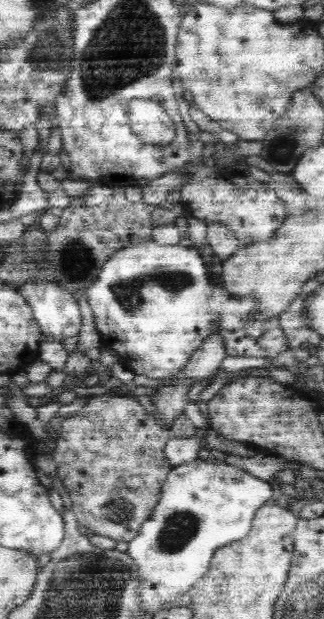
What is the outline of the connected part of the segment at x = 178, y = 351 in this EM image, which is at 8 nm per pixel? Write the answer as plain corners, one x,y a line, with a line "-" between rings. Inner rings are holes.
146,240
135,242
123,249
120,249
117,253
113,254
107,261
101,266
101,271
97,277
97,281
91,285
88,289
88,300
91,310
93,310
93,316
95,316
94,322
101,336
101,346
103,348
108,348
113,350
120,362
125,363
129,369
137,375
145,375
149,379
175,379
181,369
187,365
187,361
191,359
194,352
201,348
204,341
208,339
209,333
213,331
213,323
217,323
221,329
219,329
219,334
214,334
214,336
223,337
225,339
226,345
229,345
233,341
234,347
235,343
243,343
243,339
253,339
253,357
276,357
277,354
289,349
289,343
287,338
285,338
285,331
280,328
280,321
278,318
269,318
267,321
260,321
257,319
257,308
260,303
257,299
253,297
237,299
233,298
233,295
229,291
223,289
213,289
209,285
209,279
207,279
207,261
205,261
206,252
201,253
200,249
195,249
192,245
161,245
155,241

